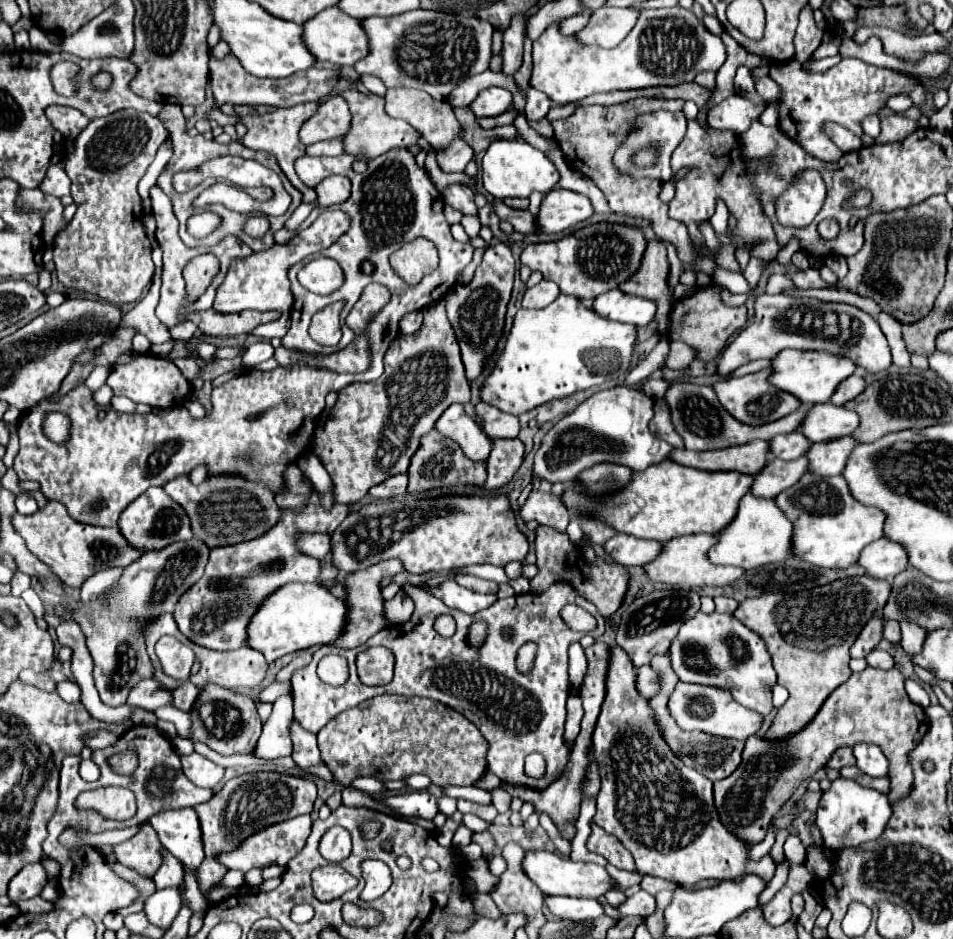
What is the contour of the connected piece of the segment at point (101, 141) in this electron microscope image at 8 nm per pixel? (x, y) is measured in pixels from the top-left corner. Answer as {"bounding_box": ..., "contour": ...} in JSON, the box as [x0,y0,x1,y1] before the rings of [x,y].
{"bounding_box":[54,110,168,305],"contour":[[[118,110],[110,116],[104,116],[104,118],[96,118],[92,120],[80,134],[78,138],[74,140],[76,148],[74,152],[66,158],[66,174],[70,176],[72,180],[72,198],[74,198],[74,204],[76,204],[76,214],[74,214],[74,220],[68,224],[68,228],[64,232],[58,234],[56,238],[56,244],[54,244],[54,264],[56,264],[56,272],[58,272],[58,280],[66,286],[66,288],[72,288],[72,290],[80,290],[80,292],[92,292],[96,294],[102,300],[106,300],[110,303],[122,305],[126,303],[136,302],[142,294],[142,290],[152,282],[152,276],[154,276],[155,265],[151,257],[151,244],[150,240],[146,238],[146,232],[144,232],[144,226],[142,226],[142,198],[138,194],[138,182],[142,180],[142,176],[146,174],[148,166],[152,164],[160,144],[168,138],[166,134],[166,128],[162,126],[162,122],[156,118],[156,116],[150,116],[150,114],[144,114],[144,112],[138,112],[138,110]]]}

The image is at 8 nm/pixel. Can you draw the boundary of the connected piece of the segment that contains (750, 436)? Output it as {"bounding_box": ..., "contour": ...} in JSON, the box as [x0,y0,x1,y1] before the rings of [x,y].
{"bounding_box":[666,384,814,452],"contour":[[[676,384],[666,392],[666,402],[670,406],[672,412],[672,422],[678,430],[678,434],[684,438],[686,450],[696,450],[696,452],[704,452],[704,450],[720,450],[720,448],[730,448],[730,446],[738,446],[738,444],[746,444],[750,440],[772,440],[778,434],[788,434],[794,432],[802,426],[808,410],[814,404],[802,404],[794,414],[788,414],[786,418],[780,418],[778,422],[772,424],[764,424],[764,426],[748,426],[738,422],[736,418],[732,418],[722,404],[716,398],[716,392],[710,386],[692,386],[692,384]]]}

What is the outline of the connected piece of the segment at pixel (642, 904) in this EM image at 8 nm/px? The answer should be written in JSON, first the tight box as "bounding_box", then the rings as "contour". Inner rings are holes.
{"bounding_box":[618,890,656,918],"contour":[[[640,890],[638,894],[626,898],[626,902],[622,906],[618,906],[618,910],[624,916],[644,916],[644,918],[648,918],[650,914],[656,912],[656,900],[654,900],[652,894]]]}

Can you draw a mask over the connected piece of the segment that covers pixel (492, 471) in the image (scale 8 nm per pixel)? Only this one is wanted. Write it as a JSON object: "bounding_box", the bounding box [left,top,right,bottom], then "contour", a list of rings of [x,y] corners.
{"bounding_box":[486,440,524,488],"contour":[[[494,440],[492,452],[488,456],[488,480],[486,488],[500,488],[512,480],[514,472],[520,468],[524,460],[524,444],[522,440]]]}

